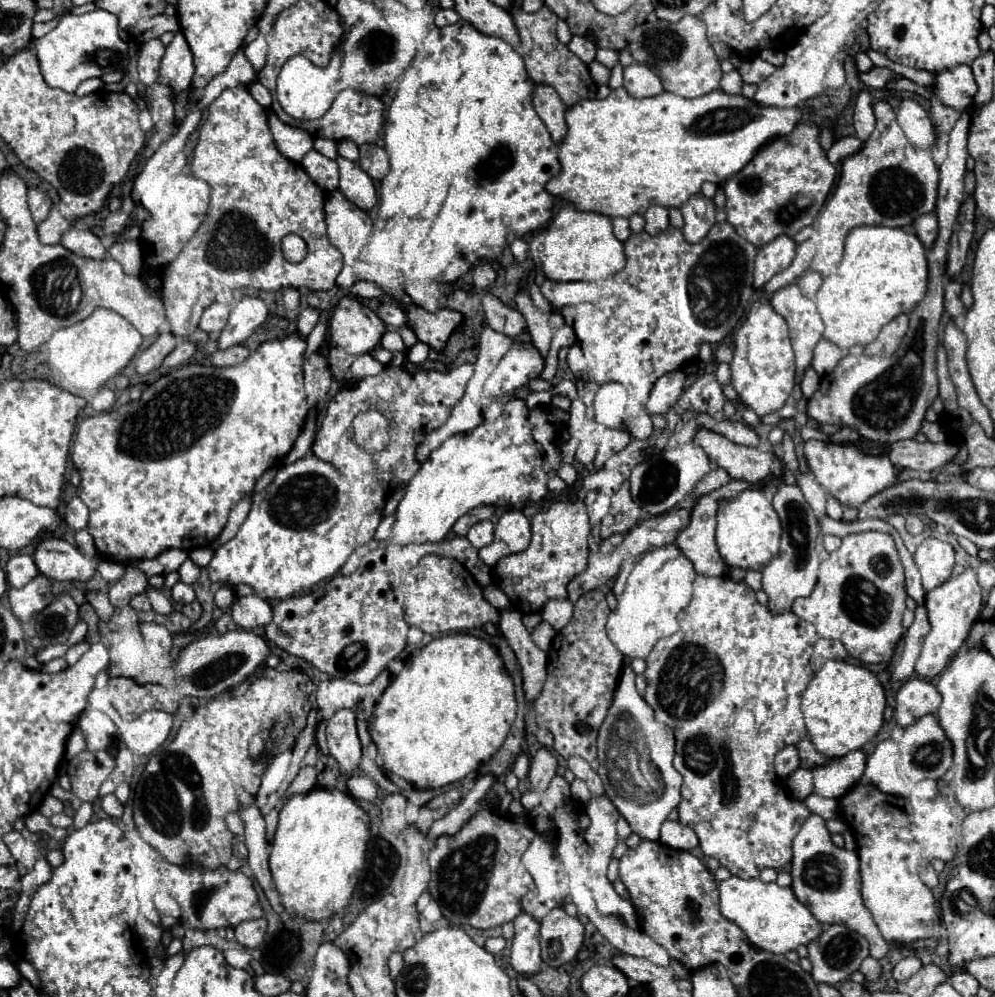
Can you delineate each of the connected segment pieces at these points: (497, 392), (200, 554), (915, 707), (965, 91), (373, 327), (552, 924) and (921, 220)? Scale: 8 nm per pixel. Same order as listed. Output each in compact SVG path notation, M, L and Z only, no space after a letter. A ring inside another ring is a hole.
M532 341L514 343L512 349L502 357L496 371L484 383L484 395L490 399L502 399L514 395L530 379L540 377L544 369L544 357Z
M198 547L194 551L190 551L190 559L198 565L198 567L208 567L210 565L210 559L214 557L214 551L210 547Z
M910 677L896 695L896 721L902 727L908 727L916 719L928 713L936 713L940 707L942 695L932 681L922 677Z
M958 65L952 71L942 71L936 75L936 95L948 107L968 111L974 107L976 93L978 85L972 77L970 65Z
M342 297L330 317L330 337L334 345L350 355L370 353L380 343L384 331L386 325L382 319L354 297Z
M552 909L540 921L542 961L550 967L562 967L572 961L584 943L584 925L564 909Z
M926 213L926 215L920 215L914 223L912 223L912 229L914 233L918 235L918 239L922 241L922 245L926 249L932 247L936 235L938 235L938 221L936 221L936 215L934 213Z

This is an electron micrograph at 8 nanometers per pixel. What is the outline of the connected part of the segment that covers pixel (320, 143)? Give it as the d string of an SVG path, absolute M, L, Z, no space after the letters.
M314 139L314 149L318 153L322 153L324 157L328 157L328 159L336 159L338 157L338 145L332 139Z

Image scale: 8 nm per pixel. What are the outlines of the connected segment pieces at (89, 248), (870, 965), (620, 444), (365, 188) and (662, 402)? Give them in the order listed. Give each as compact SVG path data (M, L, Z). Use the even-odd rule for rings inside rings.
M70 227L60 243L70 249L72 253L76 255L82 255L82 257L90 257L90 259L104 259L106 255L106 249L102 245L102 241L92 233L92 231L82 231L82 229L76 229L76 227Z
M866 957L866 959L862 961L860 973L862 973L862 975L868 979L868 981L878 979L878 977L880 977L880 965L878 965L878 961L876 961L874 957Z
M606 429L602 433L600 439L600 447L598 447L598 455L596 455L596 463L594 469L600 469L604 465L604 461L608 457L612 457L612 453L622 451L626 445L630 443L630 435L626 431L616 431L616 429Z
M338 157L336 163L340 167L340 191L362 211L370 211L376 203L374 181L358 167L358 163L352 163L344 157Z
M682 369L662 375L654 383L654 387L650 391L650 397L648 397L648 403L646 403L646 411L650 415L666 413L678 401L678 397L682 395L684 383L686 383L686 375L684 375Z

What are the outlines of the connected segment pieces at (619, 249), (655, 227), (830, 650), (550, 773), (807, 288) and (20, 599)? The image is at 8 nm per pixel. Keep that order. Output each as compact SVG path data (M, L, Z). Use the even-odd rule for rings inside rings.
M572 205L562 207L554 219L538 231L530 241L530 259L536 267L540 267L550 281L602 281L612 273L618 273L624 267L624 247L610 231L610 217L600 213L584 213L576 211Z
M652 205L652 207L648 207L644 219L646 219L646 233L658 235L668 227L668 209L660 207L660 205Z
M818 639L818 643L814 645L814 653L812 653L812 667L818 671L826 661L830 659L844 659L846 657L846 649L840 641L836 639Z
M538 749L538 753L532 757L532 763L530 763L530 783L540 789L538 793L544 793L546 785L550 783L550 779L556 775L556 767L558 767L558 761L556 757L546 749Z
M808 271L808 273L804 273L804 275L798 279L798 285L800 285L800 289L802 289L808 297L814 297L816 291L818 291L818 287L822 285L822 275L816 273L816 271Z
M44 575L34 577L22 589L12 589L12 587L8 589L10 607L20 621L28 621L32 615L40 613L52 599L54 599L52 585L50 579Z

